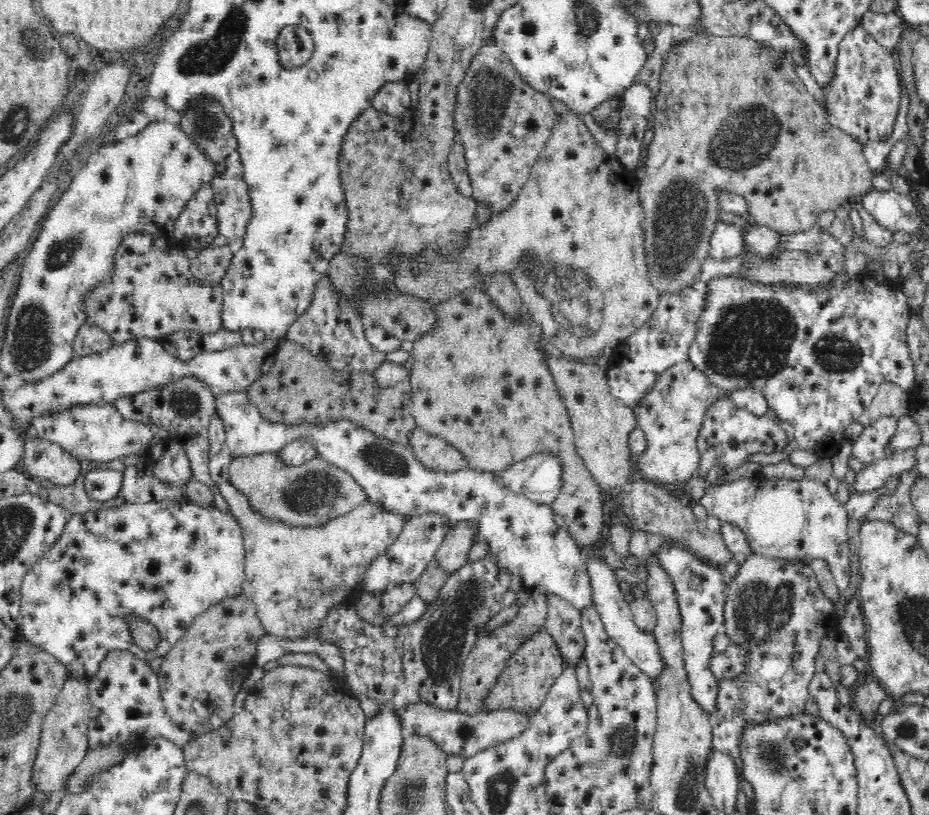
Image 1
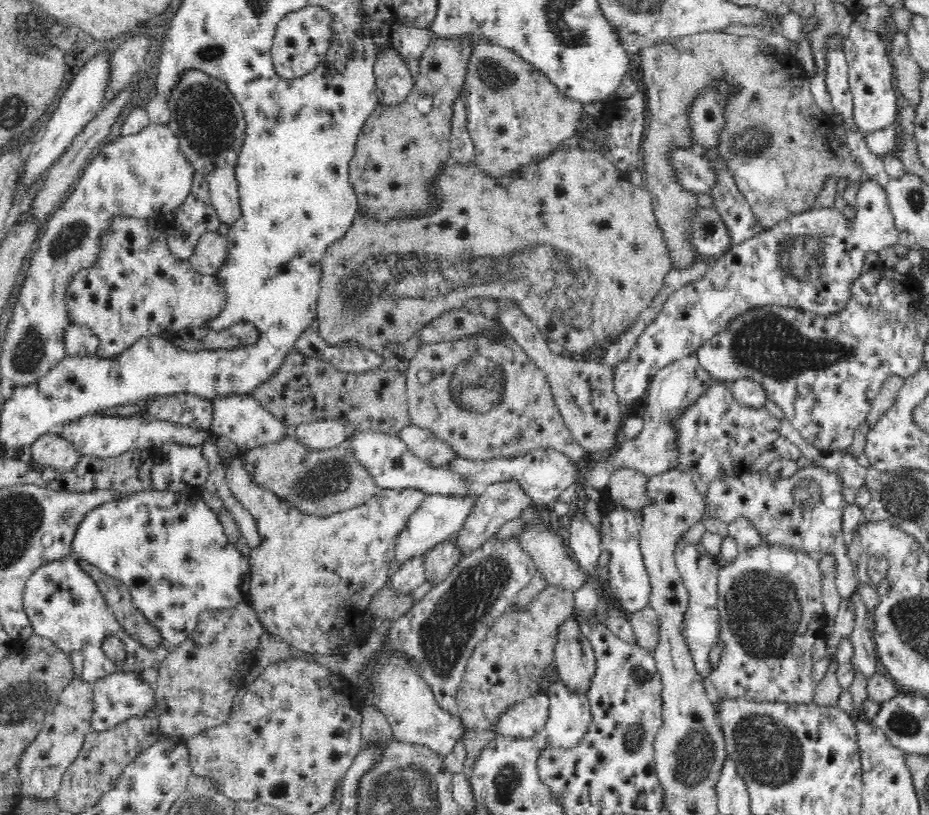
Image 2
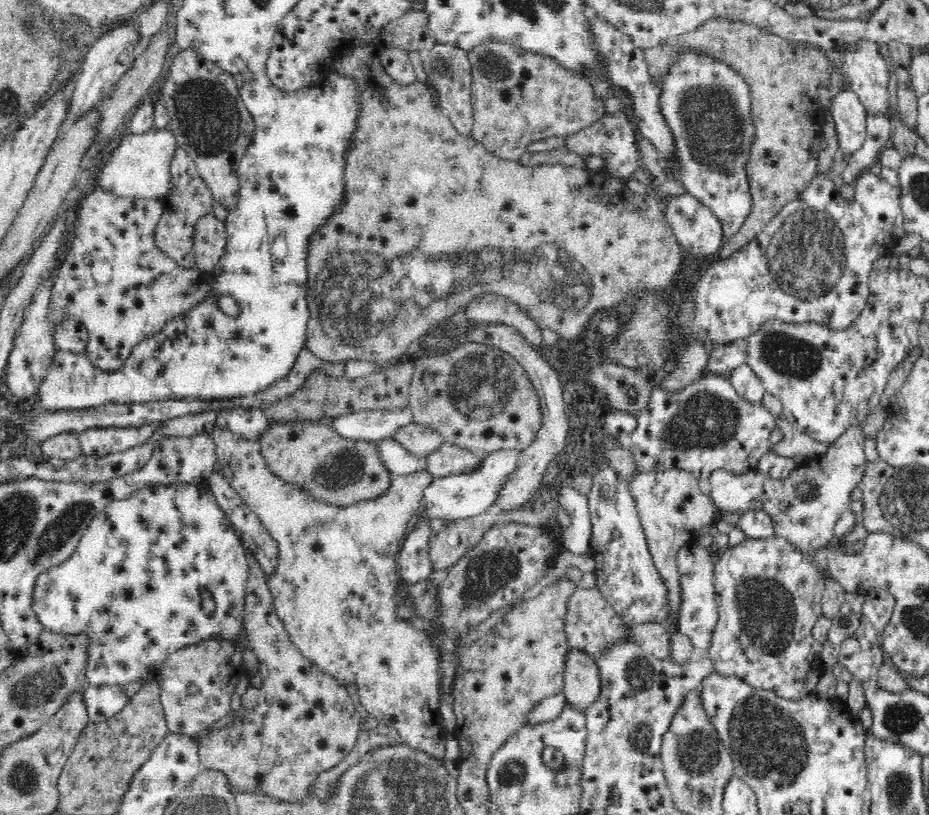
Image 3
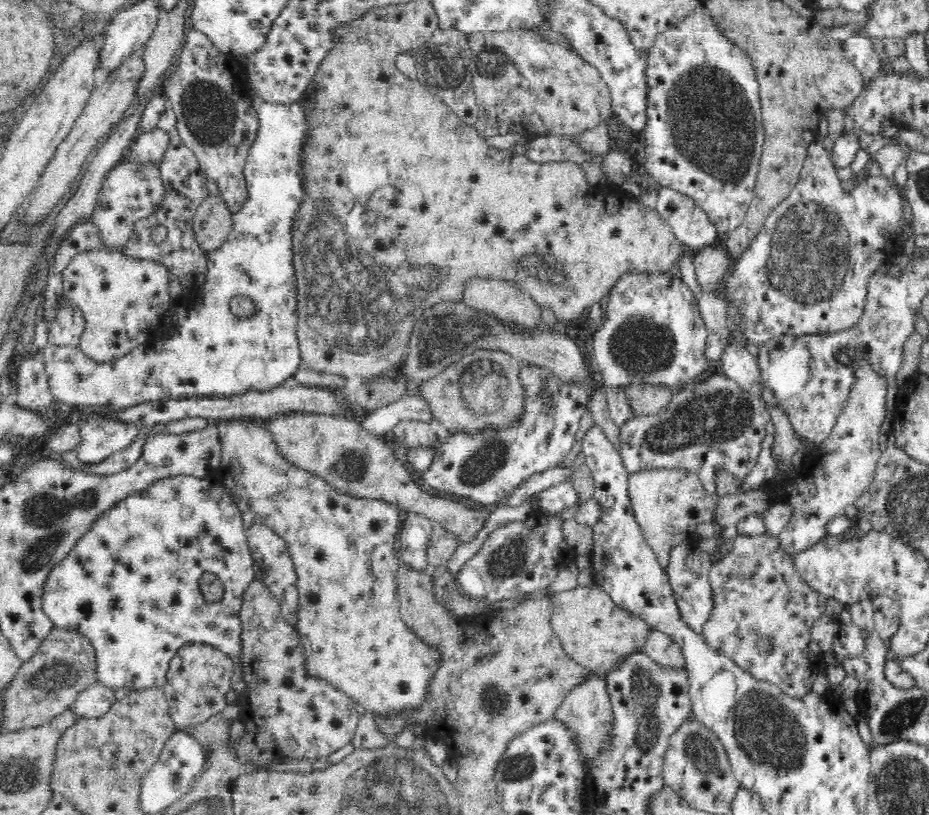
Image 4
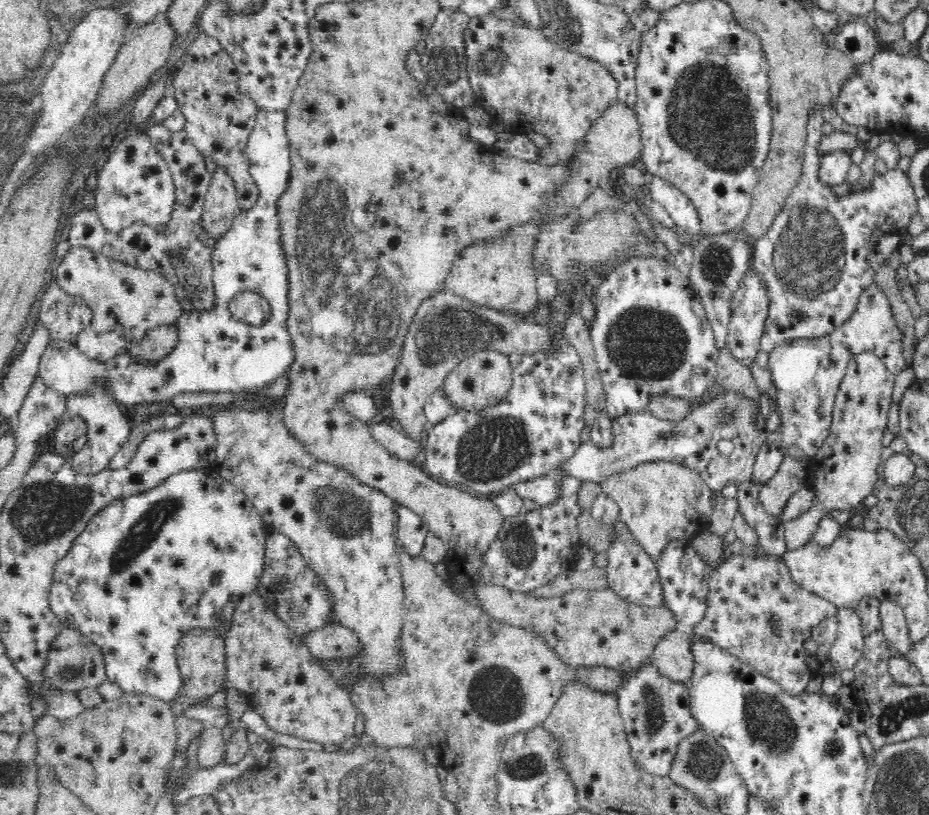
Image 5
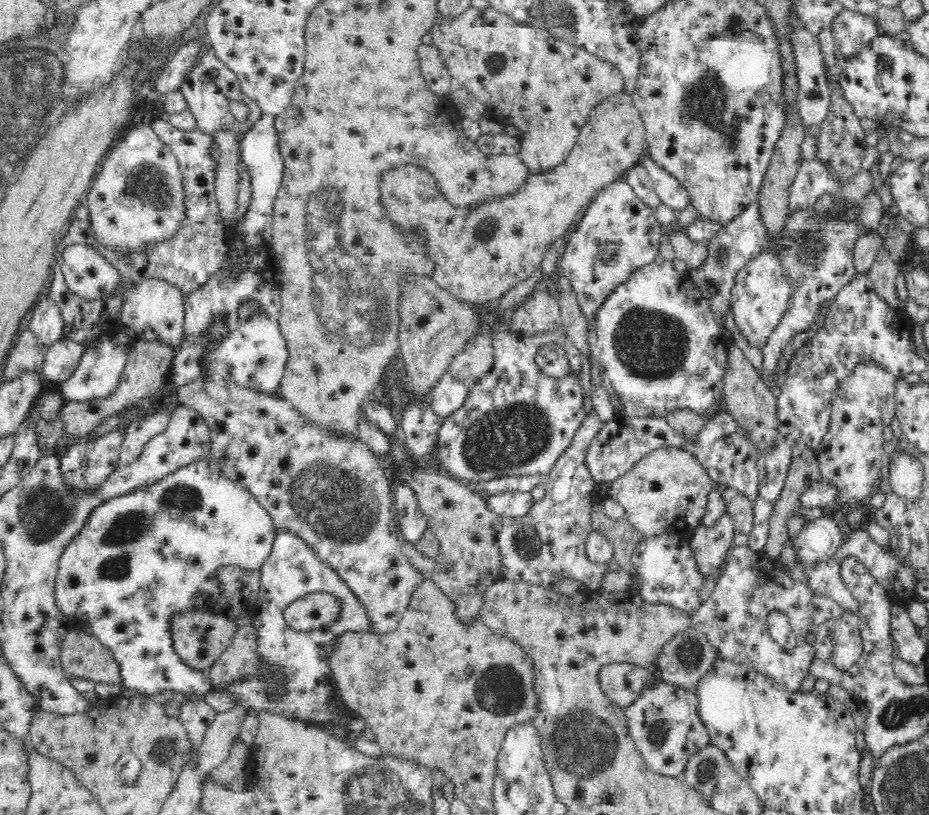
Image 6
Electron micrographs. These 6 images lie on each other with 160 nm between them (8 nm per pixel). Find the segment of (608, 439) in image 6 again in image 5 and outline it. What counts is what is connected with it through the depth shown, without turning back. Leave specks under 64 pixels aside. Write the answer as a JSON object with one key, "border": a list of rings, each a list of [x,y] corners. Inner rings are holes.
{"border":[[[717,389],[714,394],[699,404],[691,406],[692,413],[688,418],[680,423],[662,424],[662,420],[658,420],[656,416],[650,412],[637,413],[636,415],[613,416],[611,427],[612,444],[607,447],[595,444],[592,440],[588,440],[586,444],[582,444],[576,450],[574,457],[568,460],[568,463],[562,464],[558,471],[553,475],[559,476],[576,476],[585,482],[597,484],[603,483],[616,476],[619,473],[634,469],[638,464],[646,464],[656,462],[656,460],[666,460],[667,462],[677,462],[684,466],[688,466],[696,470],[702,480],[715,492],[726,486],[726,484],[736,484],[738,492],[735,500],[739,504],[740,512],[744,513],[746,522],[757,533],[759,537],[759,546],[764,552],[772,556],[783,557],[789,550],[786,545],[785,531],[781,520],[768,514],[760,501],[760,488],[753,479],[753,468],[758,456],[760,447],[767,438],[766,422],[762,415],[756,411],[757,404],[743,396]]]}

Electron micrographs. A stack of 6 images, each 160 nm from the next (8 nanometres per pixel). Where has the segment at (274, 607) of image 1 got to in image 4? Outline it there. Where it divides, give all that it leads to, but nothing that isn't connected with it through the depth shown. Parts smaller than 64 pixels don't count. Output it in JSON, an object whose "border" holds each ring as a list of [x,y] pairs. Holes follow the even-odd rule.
{"border":[[[228,419],[217,421],[217,428],[220,444],[222,444],[221,453],[224,456],[224,460],[220,464],[222,474],[224,474],[223,485],[238,495],[255,513],[258,513],[264,519],[266,525],[277,536],[287,542],[288,552],[292,557],[296,575],[298,575],[300,614],[298,614],[298,626],[295,628],[298,630],[302,645],[304,645],[308,674],[327,680],[334,688],[350,696],[352,700],[360,702],[368,713],[387,715],[390,709],[398,709],[398,711],[400,709],[417,709],[421,698],[424,696],[428,679],[436,672],[437,652],[434,652],[427,644],[423,644],[423,640],[419,640],[418,636],[412,634],[406,623],[401,619],[400,599],[398,598],[397,589],[397,570],[399,569],[400,559],[398,560],[394,544],[396,544],[396,534],[400,532],[403,512],[395,504],[390,504],[382,499],[352,496],[338,491],[338,488],[328,483],[324,477],[299,468],[299,466],[283,456],[275,437],[272,435],[272,431],[266,425],[262,426],[262,424],[246,422],[243,419]]]}

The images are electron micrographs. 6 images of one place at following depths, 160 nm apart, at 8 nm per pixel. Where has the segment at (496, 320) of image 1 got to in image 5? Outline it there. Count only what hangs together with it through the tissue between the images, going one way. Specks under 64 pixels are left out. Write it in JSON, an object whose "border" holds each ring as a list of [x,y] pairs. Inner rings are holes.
{"border":[[[484,349],[464,357],[444,380],[445,392],[452,400],[453,406],[460,410],[482,410],[486,406],[498,404],[508,394],[511,385],[511,368],[505,354]]]}

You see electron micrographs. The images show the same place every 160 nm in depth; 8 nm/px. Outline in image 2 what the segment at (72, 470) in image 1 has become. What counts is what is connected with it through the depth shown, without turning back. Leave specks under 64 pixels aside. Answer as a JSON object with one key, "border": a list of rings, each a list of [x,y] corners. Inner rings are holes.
{"border":[[[43,435],[31,444],[31,460],[39,469],[44,466],[53,468],[59,475],[76,466],[80,453],[66,438],[55,435]]]}

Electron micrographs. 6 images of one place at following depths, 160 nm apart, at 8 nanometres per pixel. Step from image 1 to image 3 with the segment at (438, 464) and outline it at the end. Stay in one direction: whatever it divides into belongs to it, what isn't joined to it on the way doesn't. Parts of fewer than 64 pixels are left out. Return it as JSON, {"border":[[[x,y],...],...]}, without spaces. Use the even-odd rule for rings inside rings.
{"border":[[[413,422],[394,430],[392,438],[401,444],[410,455],[424,458],[427,458],[446,441],[440,432]]]}

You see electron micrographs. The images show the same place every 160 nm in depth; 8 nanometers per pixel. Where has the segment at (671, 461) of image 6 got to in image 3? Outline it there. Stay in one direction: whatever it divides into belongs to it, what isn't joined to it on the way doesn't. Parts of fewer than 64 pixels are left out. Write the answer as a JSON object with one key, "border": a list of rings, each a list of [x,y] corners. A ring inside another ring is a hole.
{"border":[[[669,470],[667,472],[640,471],[634,474],[629,481],[629,491],[635,500],[643,532],[647,539],[655,567],[660,571],[660,576],[666,581],[670,605],[672,605],[672,622],[667,627],[672,637],[672,661],[683,663],[690,658],[693,646],[686,635],[673,628],[673,622],[677,620],[677,610],[680,602],[679,572],[675,563],[678,549],[689,542],[696,541],[700,535],[700,526],[710,524],[715,520],[716,505],[710,495],[700,490],[698,478],[688,471]]]}

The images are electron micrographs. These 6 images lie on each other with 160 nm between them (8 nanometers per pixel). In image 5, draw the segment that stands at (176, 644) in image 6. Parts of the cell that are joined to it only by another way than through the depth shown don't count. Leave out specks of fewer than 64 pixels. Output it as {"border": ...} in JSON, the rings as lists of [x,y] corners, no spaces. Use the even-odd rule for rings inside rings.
{"border":[[[192,627],[189,628],[178,640],[175,648],[175,653],[177,654],[178,667],[182,674],[182,679],[184,679],[184,690],[180,692],[178,699],[183,704],[183,710],[186,706],[193,705],[196,700],[204,700],[208,696],[212,696],[222,690],[220,683],[221,678],[224,677],[224,672],[226,672],[224,663],[224,648],[225,639],[217,634],[217,630],[204,629],[202,627]]]}

